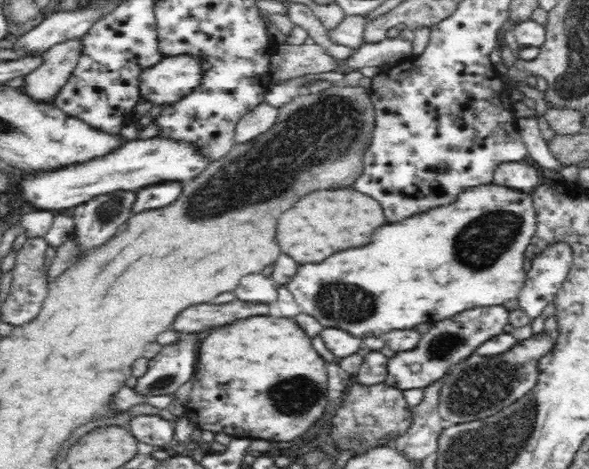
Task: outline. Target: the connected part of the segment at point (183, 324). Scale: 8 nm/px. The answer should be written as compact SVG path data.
M234 301L226 305L200 303L186 307L174 317L169 329L178 333L202 332L214 325L226 325L240 319L266 315L270 307Z

